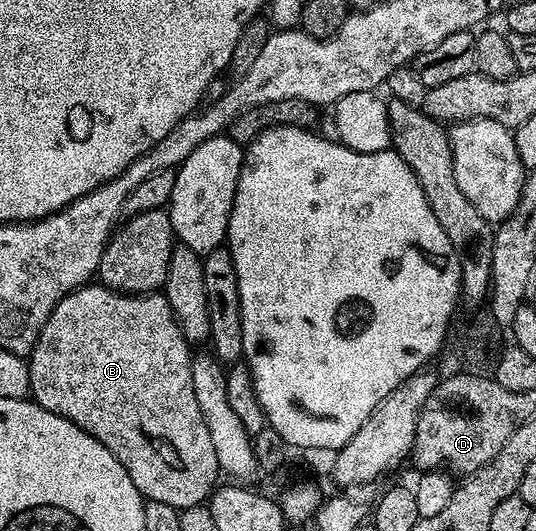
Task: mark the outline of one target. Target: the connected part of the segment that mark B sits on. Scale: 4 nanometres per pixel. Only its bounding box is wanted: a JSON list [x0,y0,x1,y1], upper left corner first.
[26,285,222,509]

